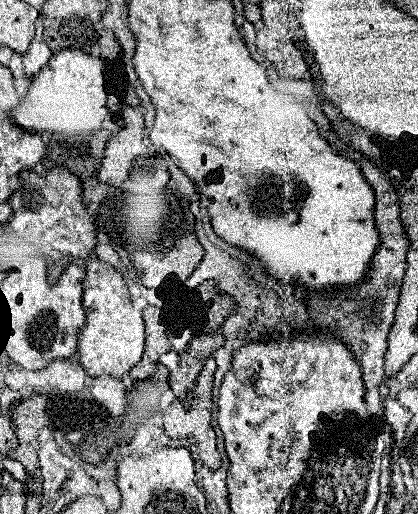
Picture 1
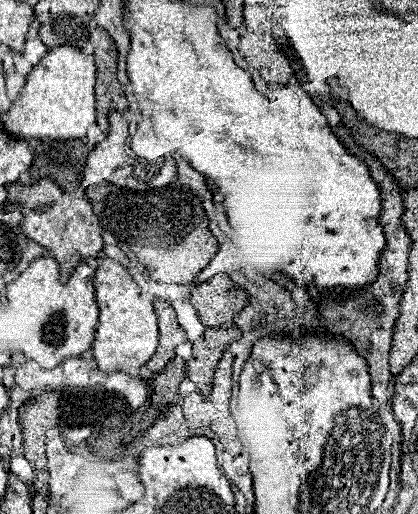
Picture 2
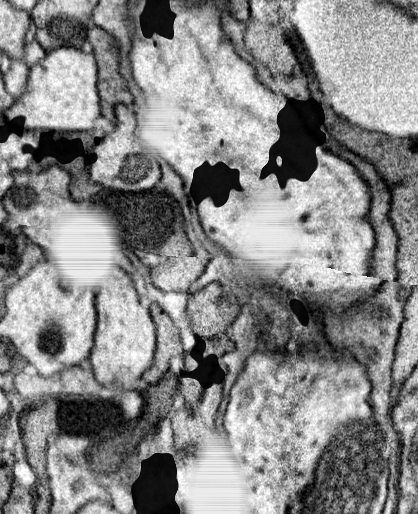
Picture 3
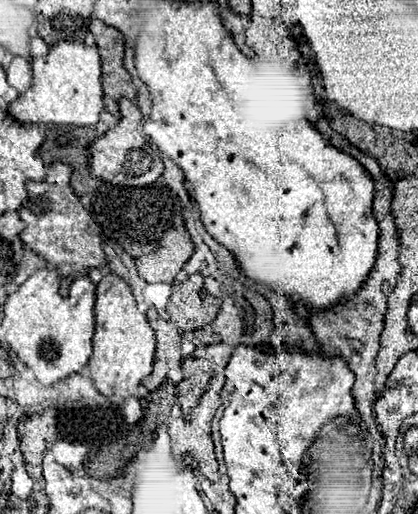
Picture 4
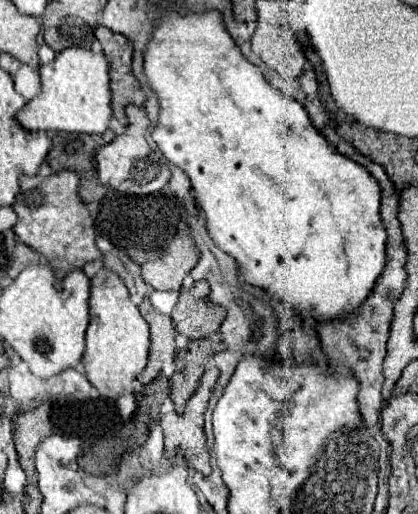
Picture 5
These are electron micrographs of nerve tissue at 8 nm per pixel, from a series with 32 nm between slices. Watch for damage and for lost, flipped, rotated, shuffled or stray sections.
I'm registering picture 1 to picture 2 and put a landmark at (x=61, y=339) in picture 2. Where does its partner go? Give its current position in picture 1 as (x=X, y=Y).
(x=49, y=344)

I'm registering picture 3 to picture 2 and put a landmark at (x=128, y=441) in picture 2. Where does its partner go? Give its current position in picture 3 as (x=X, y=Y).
(x=121, y=452)

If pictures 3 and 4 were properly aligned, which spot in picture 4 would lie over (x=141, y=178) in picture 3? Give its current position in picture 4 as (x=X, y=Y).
(x=143, y=173)

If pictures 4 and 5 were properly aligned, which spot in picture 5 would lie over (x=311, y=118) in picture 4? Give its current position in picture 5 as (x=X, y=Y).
(x=318, y=125)

